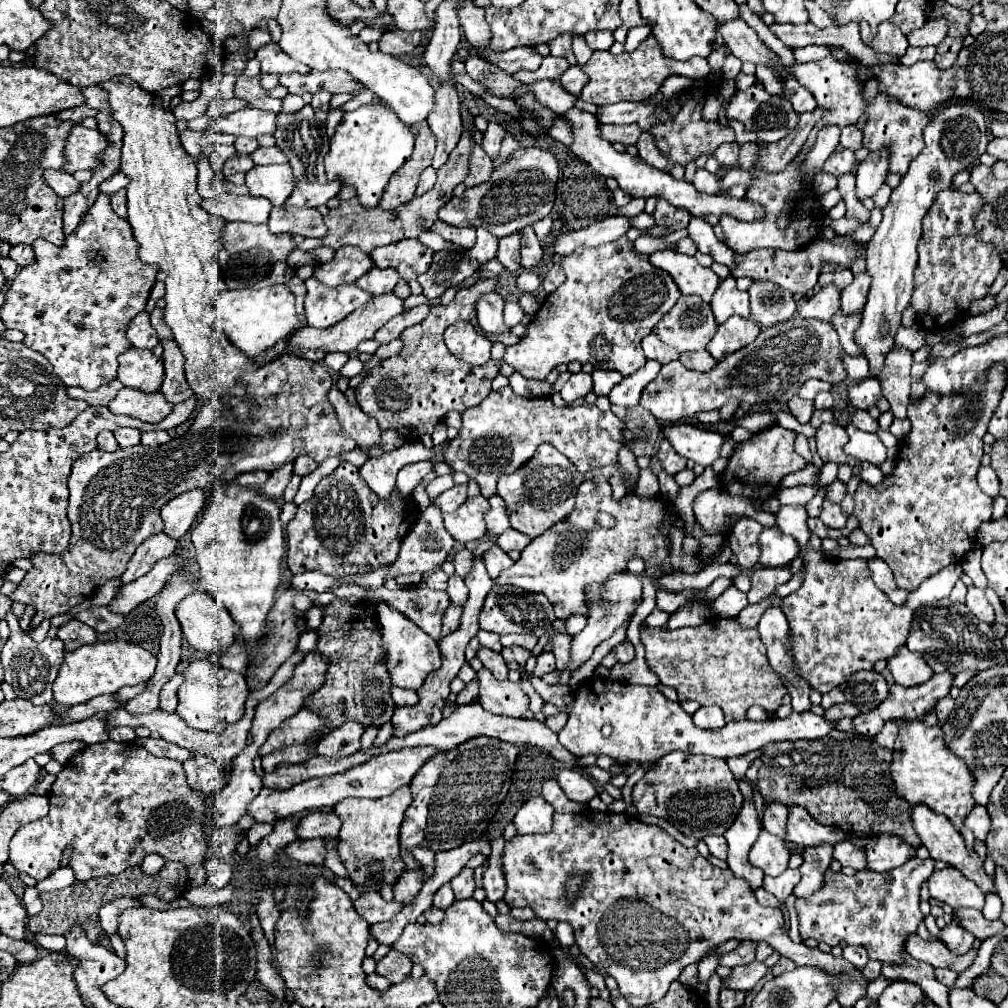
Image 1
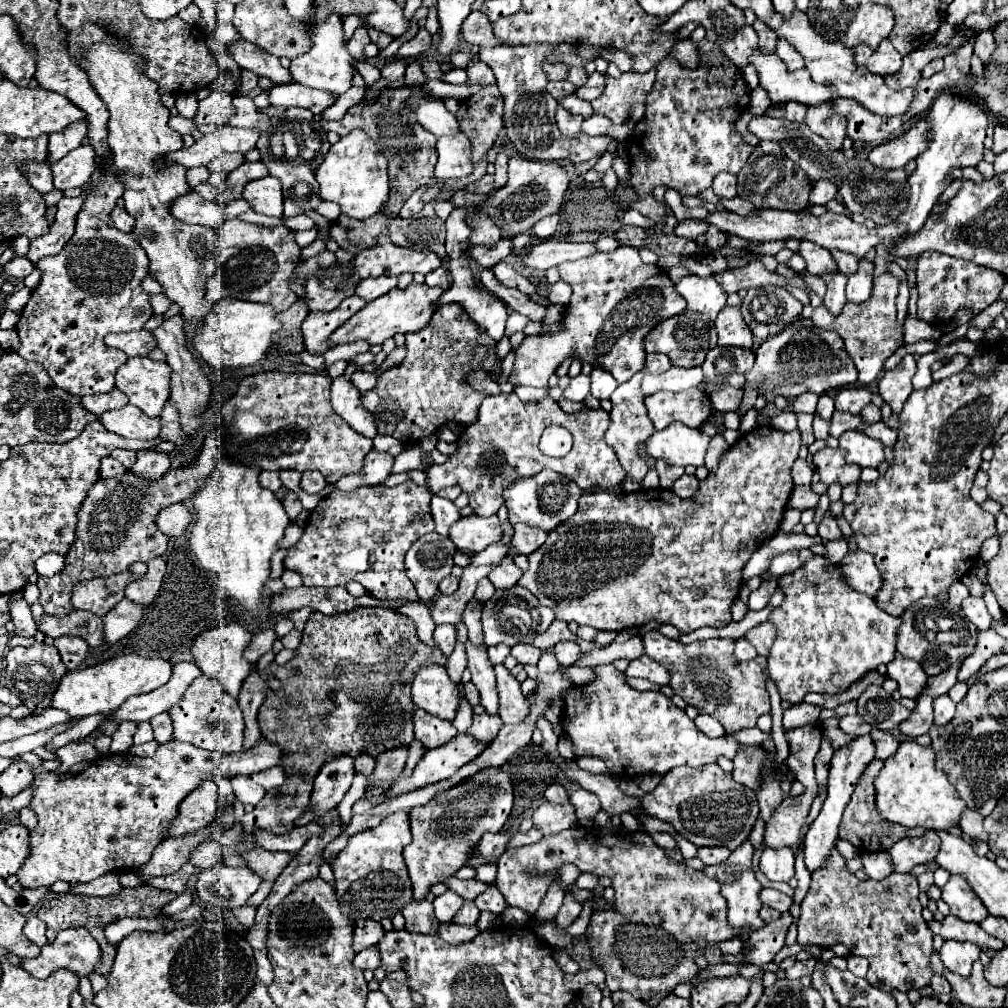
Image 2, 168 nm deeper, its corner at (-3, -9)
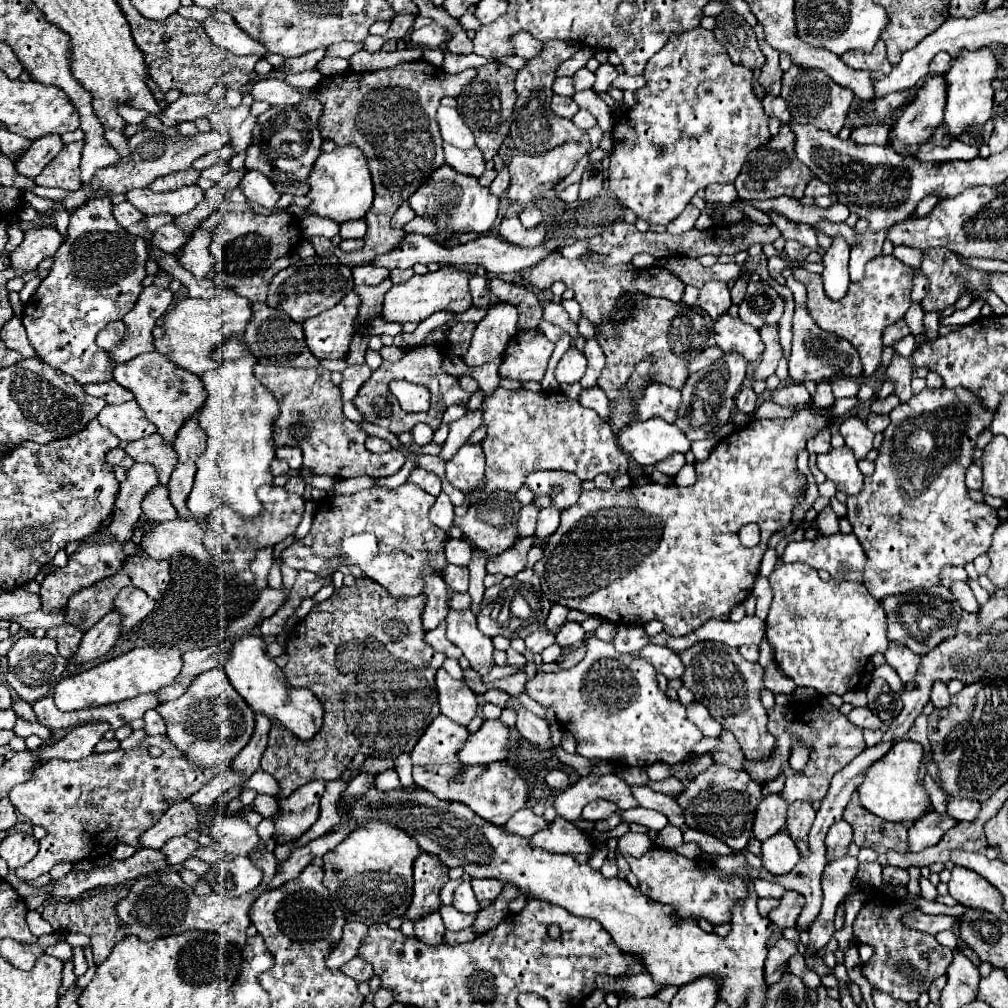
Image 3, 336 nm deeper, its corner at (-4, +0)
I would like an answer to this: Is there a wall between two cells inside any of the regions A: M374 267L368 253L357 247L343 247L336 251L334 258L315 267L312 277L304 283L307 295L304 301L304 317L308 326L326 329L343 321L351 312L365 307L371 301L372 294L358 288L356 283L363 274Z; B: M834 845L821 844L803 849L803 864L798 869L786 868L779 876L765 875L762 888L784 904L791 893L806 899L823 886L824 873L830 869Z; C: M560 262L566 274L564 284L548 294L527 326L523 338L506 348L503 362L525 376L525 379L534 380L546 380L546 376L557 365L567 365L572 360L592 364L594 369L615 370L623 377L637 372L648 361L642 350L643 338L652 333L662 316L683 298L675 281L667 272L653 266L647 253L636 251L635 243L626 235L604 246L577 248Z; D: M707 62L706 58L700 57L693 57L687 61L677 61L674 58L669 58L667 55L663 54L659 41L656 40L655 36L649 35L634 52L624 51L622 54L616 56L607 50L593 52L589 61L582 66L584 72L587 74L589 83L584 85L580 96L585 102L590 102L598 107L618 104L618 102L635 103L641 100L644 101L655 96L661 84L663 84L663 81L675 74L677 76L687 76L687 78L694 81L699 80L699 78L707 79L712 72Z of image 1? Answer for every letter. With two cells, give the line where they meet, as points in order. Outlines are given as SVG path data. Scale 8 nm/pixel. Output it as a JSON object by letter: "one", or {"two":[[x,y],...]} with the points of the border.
{"A":{"two":[[311,277],[329,287],[342,283],[355,283]]},"B":{"two":[[798,868],[799,880],[794,885],[792,892]]},"C":"one","D":"one"}

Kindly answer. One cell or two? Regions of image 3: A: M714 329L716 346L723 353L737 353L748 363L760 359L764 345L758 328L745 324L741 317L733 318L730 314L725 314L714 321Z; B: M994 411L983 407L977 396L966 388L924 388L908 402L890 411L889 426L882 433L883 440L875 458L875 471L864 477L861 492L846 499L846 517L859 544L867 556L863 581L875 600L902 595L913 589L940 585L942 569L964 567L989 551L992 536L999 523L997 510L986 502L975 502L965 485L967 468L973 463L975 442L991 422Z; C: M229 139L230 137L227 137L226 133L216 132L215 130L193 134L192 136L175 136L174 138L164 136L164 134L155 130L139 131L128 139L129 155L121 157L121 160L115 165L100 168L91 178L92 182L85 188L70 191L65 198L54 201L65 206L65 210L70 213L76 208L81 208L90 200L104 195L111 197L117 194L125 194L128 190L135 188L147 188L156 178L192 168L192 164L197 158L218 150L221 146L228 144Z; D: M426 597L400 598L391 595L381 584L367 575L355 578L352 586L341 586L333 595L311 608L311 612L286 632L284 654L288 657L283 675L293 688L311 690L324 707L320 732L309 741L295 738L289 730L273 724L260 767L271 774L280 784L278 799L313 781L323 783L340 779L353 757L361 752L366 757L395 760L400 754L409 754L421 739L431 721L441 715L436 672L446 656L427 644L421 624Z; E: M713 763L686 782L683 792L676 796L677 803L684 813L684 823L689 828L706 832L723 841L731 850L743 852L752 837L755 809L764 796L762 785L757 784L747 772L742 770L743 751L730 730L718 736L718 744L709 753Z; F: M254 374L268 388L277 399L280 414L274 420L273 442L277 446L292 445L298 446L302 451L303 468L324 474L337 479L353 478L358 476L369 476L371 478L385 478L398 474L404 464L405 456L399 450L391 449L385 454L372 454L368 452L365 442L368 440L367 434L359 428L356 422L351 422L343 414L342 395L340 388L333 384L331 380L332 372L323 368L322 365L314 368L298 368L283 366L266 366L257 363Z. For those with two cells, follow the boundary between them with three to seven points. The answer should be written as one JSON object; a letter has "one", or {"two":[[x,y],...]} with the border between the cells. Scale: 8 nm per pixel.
{"A":"one","B":"one","C":"one","D":"one","E":{"two":[[713,762],[727,766],[741,770]]},"F":"one"}

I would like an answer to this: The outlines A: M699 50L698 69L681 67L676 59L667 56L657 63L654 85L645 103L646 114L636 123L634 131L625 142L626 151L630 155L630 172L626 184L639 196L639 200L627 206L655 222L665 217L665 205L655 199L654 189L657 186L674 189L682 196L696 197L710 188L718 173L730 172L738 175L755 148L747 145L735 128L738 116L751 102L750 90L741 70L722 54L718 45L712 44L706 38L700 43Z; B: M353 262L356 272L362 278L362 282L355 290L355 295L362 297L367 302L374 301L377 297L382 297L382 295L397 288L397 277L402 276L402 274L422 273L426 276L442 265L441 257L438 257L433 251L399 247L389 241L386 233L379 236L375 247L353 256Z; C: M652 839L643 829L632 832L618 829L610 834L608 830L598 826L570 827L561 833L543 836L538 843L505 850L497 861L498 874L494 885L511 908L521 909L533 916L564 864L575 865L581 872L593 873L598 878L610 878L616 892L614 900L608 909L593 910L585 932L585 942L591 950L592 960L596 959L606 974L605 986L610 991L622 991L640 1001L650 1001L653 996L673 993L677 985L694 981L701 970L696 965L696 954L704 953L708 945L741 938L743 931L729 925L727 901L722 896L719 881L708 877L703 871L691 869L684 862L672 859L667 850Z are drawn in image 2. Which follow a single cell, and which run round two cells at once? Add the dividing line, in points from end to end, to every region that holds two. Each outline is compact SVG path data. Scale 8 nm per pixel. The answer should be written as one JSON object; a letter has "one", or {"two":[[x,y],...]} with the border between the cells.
{"A":"one","B":{"two":[[362,278],[382,275],[396,278]]},"C":"one"}

